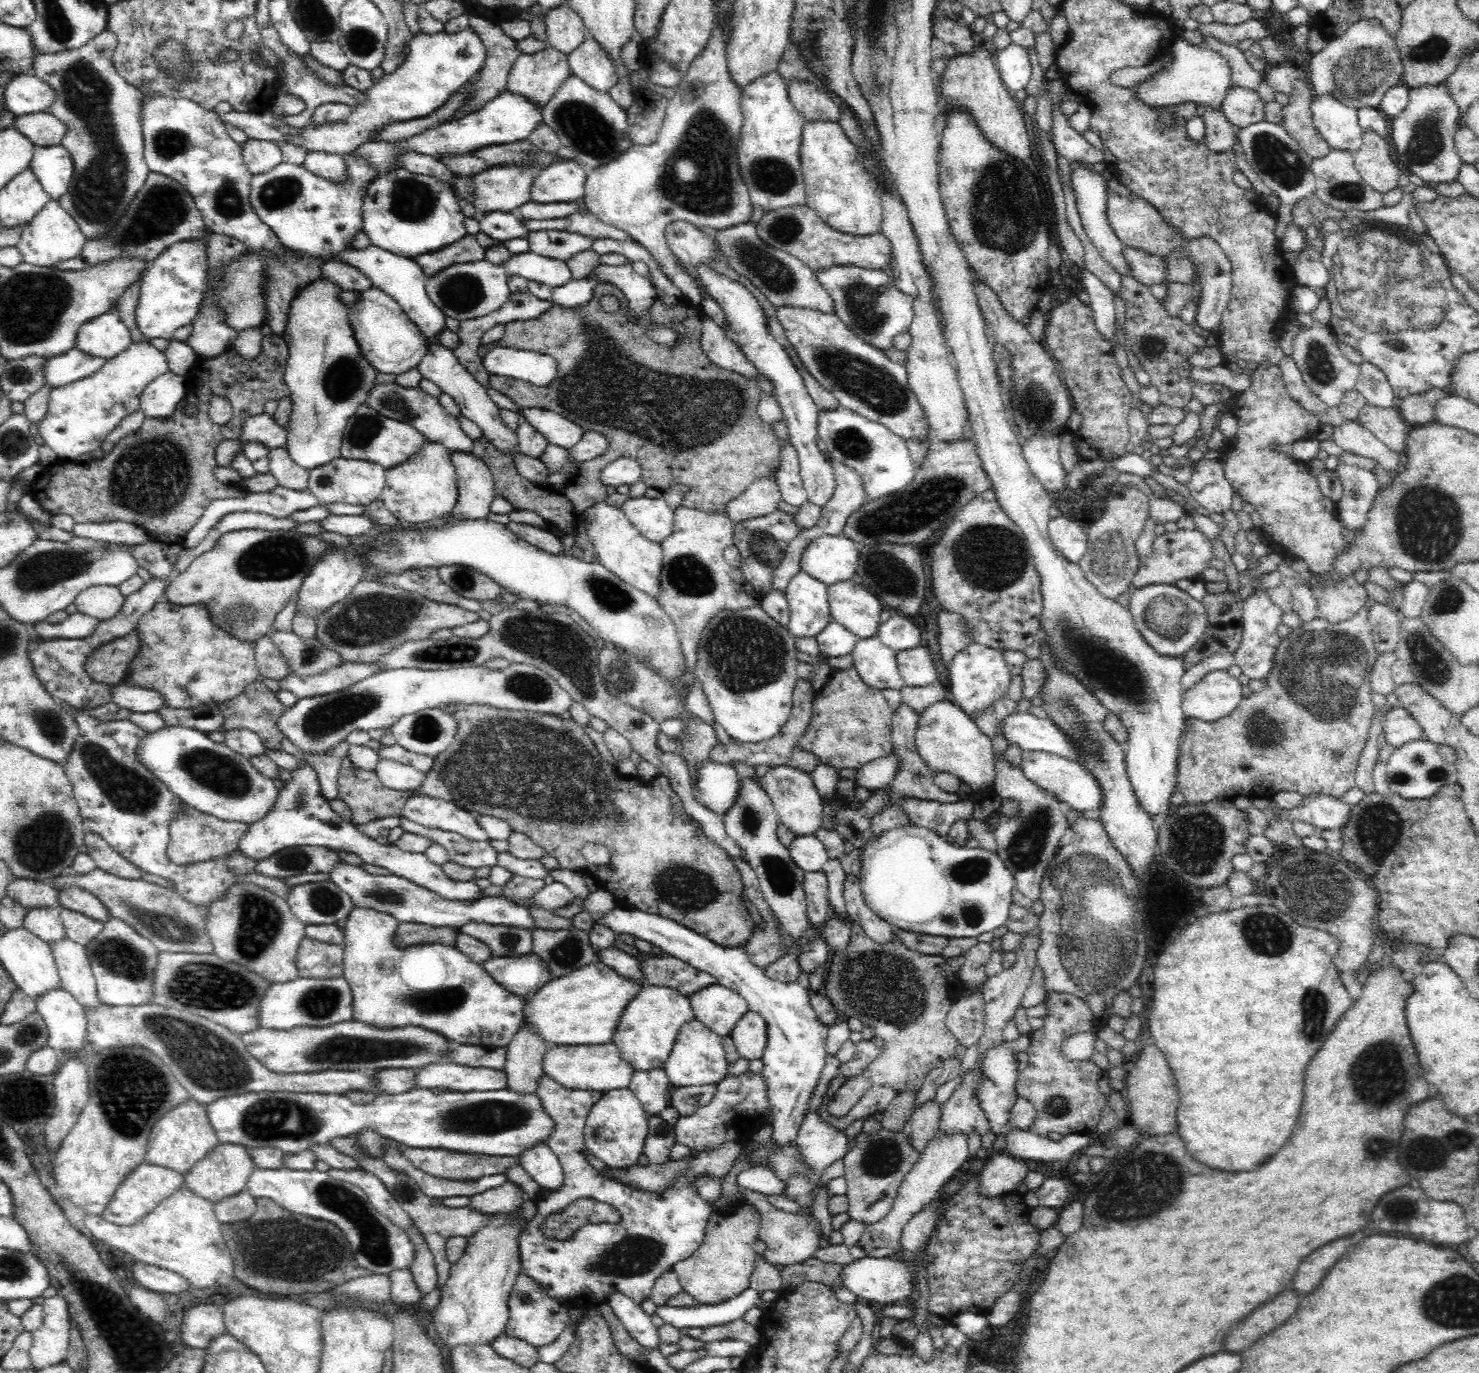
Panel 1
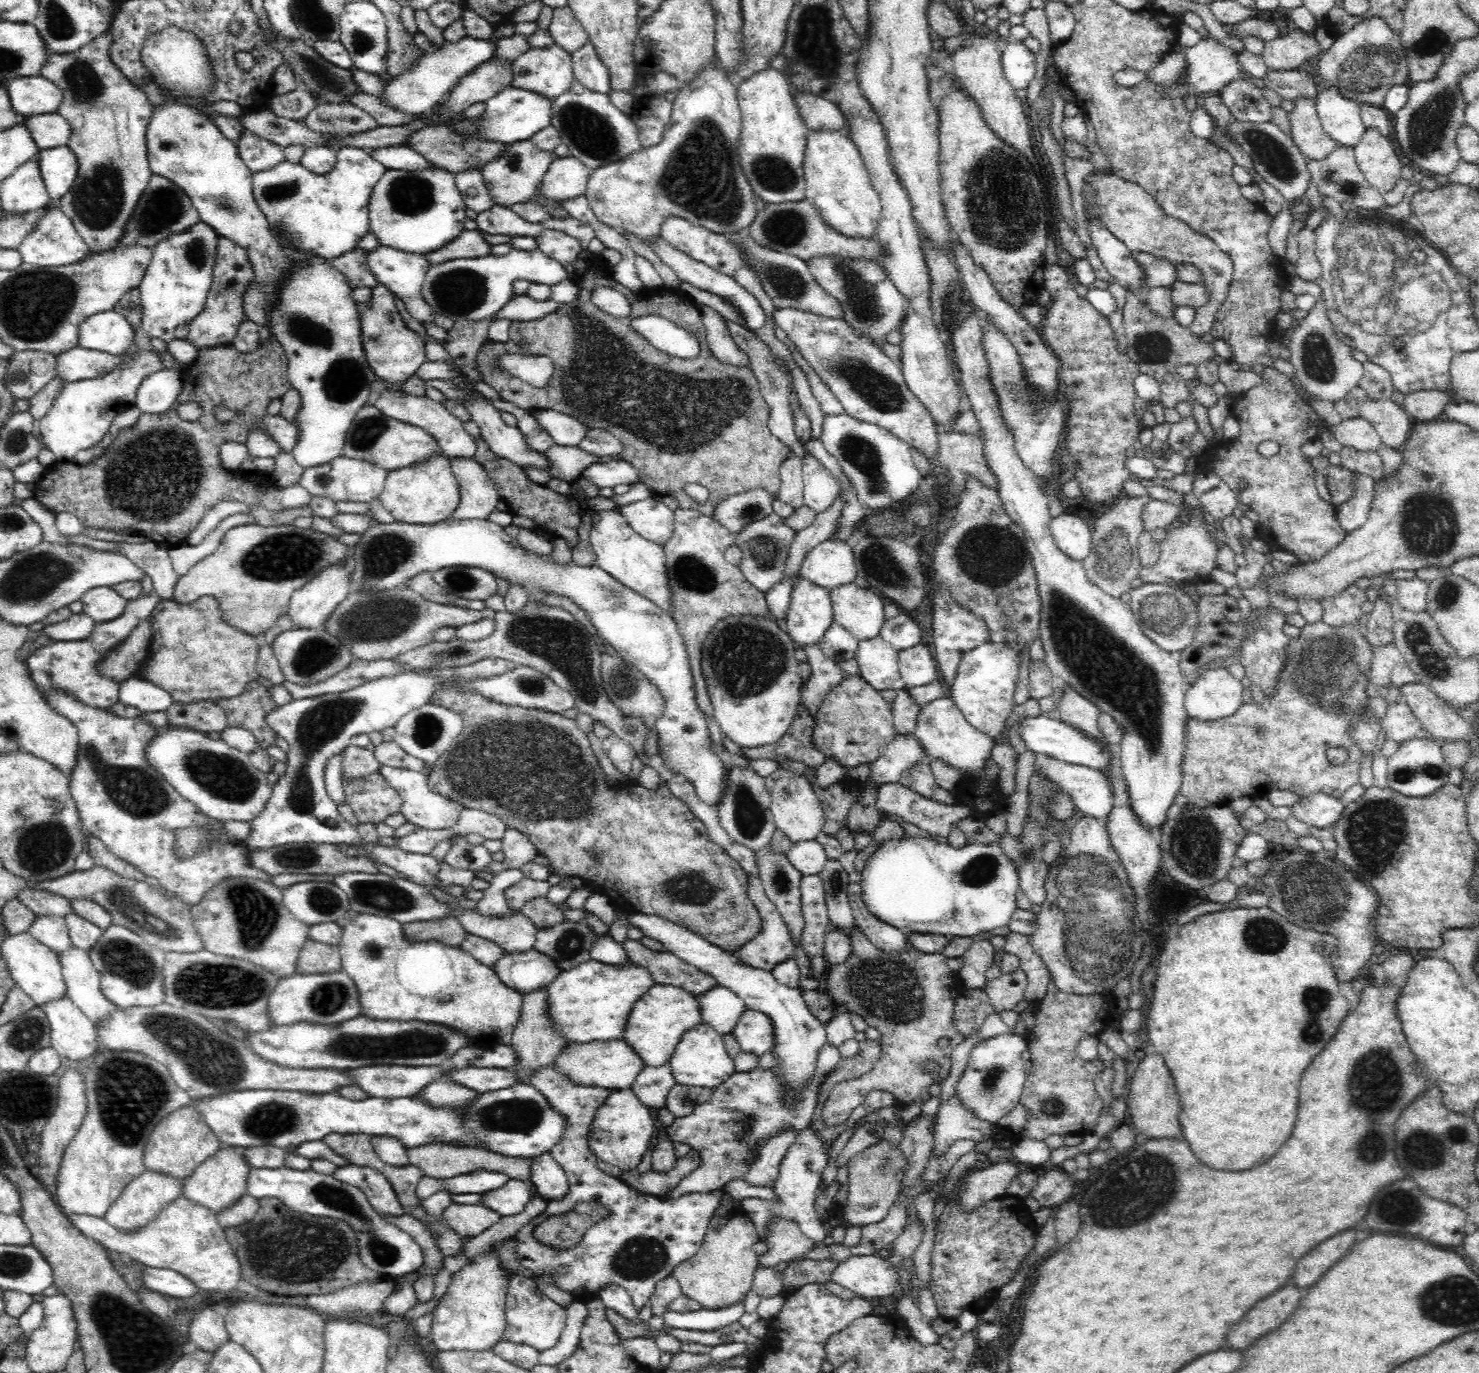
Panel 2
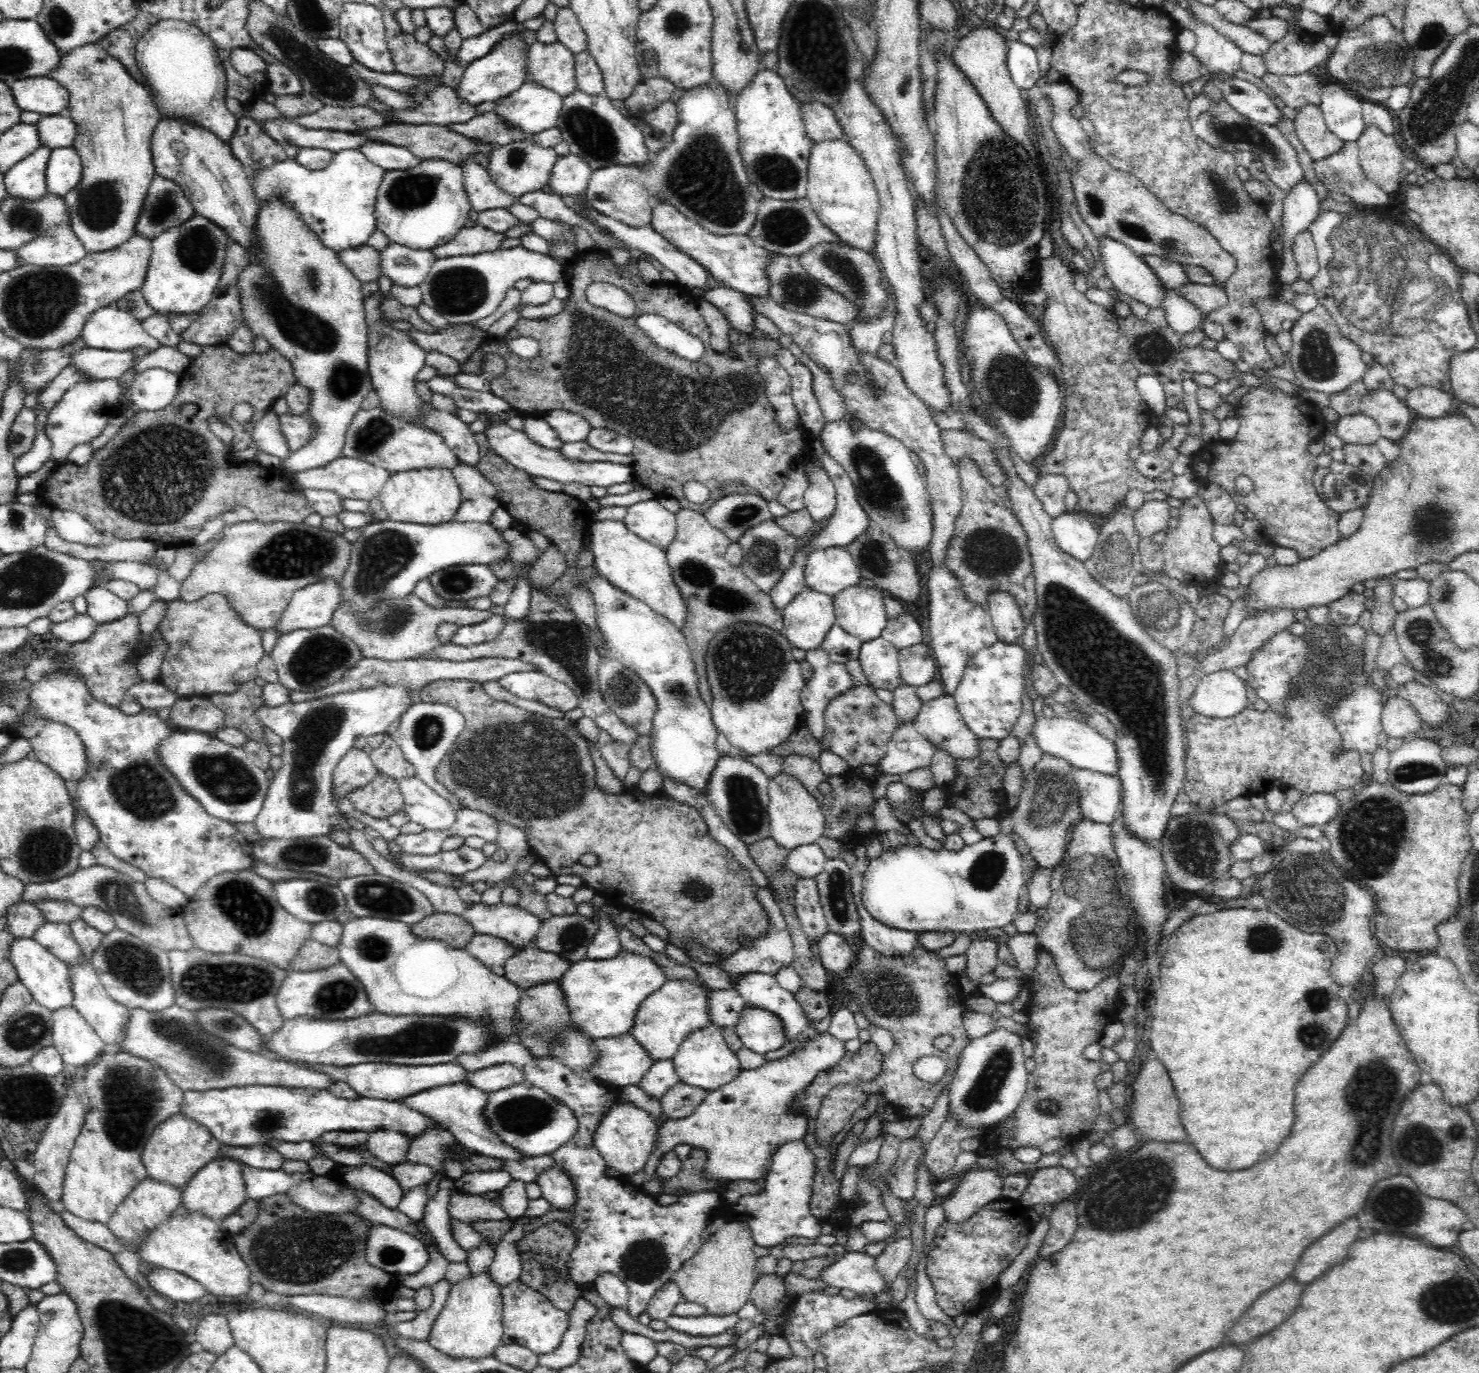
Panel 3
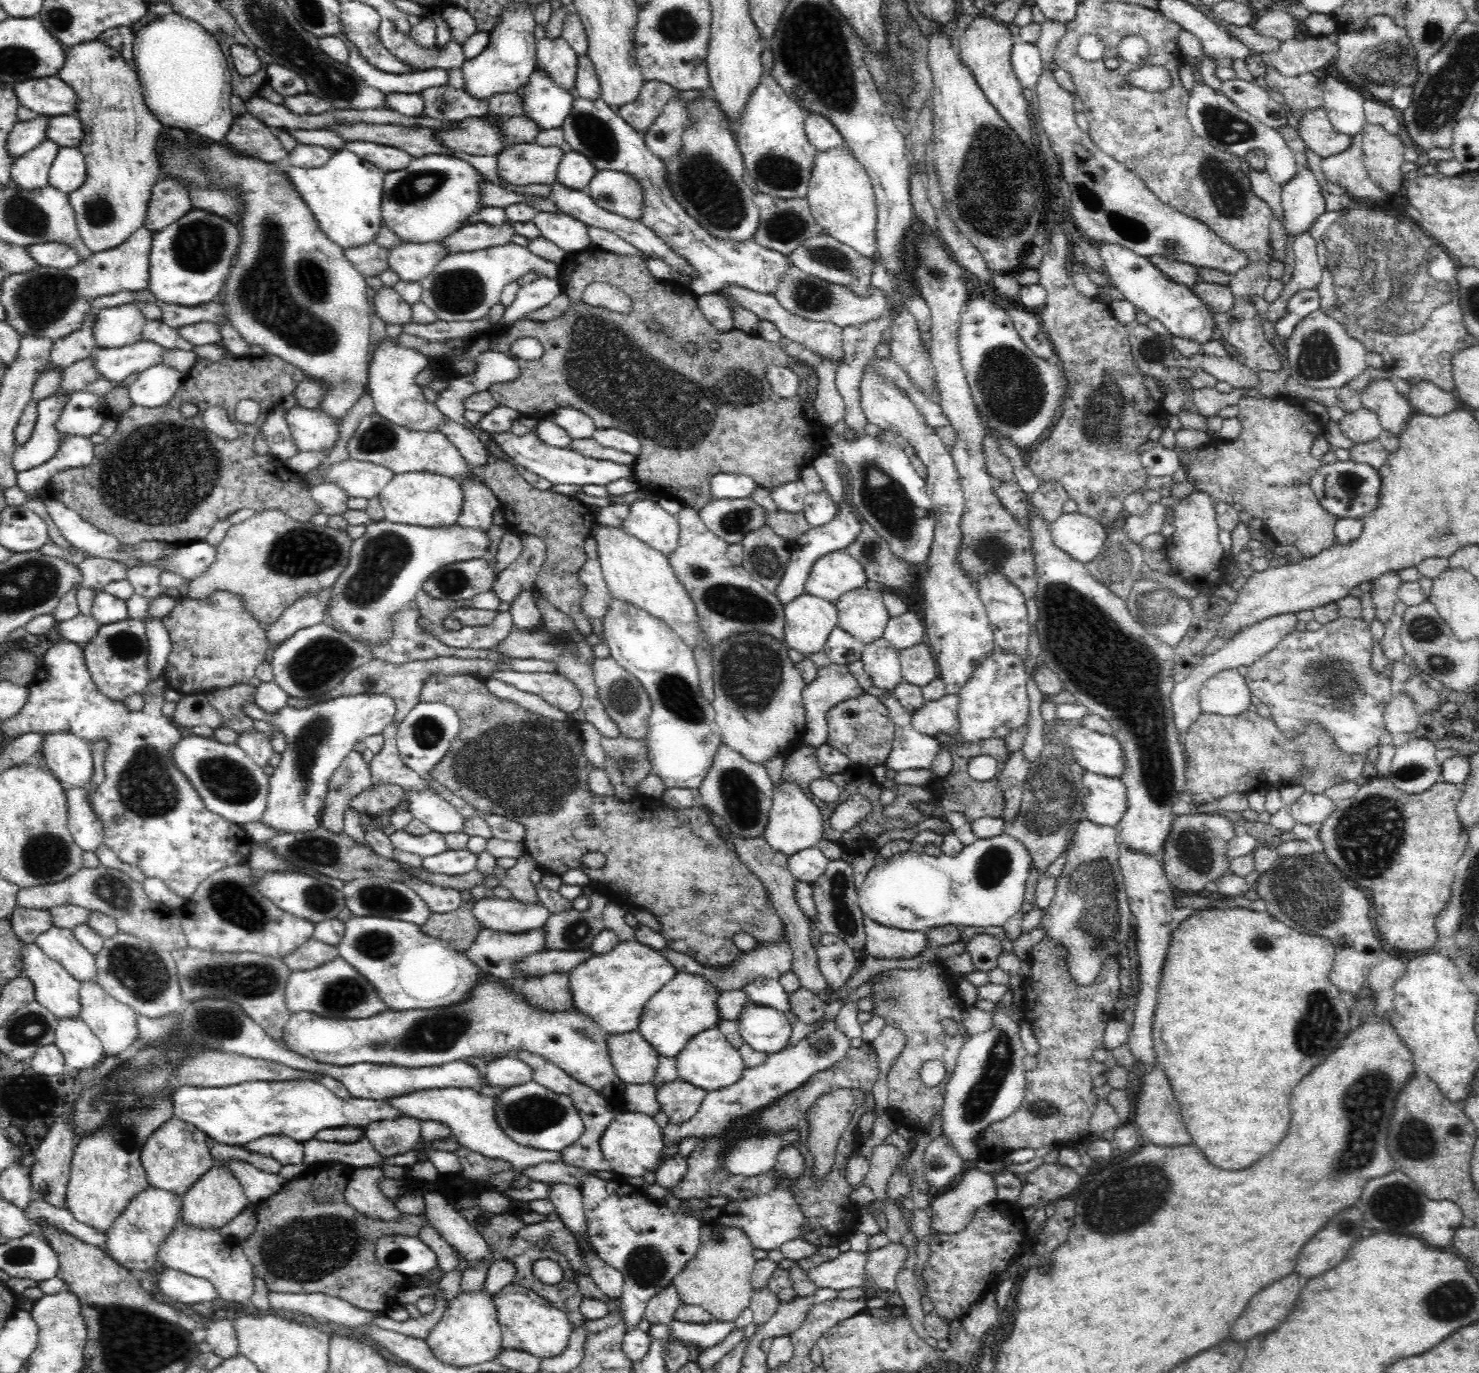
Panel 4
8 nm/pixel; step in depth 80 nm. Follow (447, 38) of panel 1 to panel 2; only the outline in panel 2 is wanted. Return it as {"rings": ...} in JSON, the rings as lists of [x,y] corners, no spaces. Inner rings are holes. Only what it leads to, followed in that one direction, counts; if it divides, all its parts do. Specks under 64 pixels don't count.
{"rings":[[[515,23],[500,24],[495,27],[494,36],[486,40],[464,36],[458,42],[444,41],[443,46],[438,49],[428,41],[426,35],[421,32],[413,35],[413,41],[418,48],[418,60],[410,70],[406,70],[401,75],[392,77],[385,83],[385,94],[382,94],[382,103],[386,106],[394,107],[394,110],[402,110],[407,114],[422,114],[426,110],[432,109],[438,102],[451,92],[452,88],[460,81],[460,78],[469,74],[481,65],[482,62],[490,60],[496,53],[498,42],[502,38],[515,35]]]}

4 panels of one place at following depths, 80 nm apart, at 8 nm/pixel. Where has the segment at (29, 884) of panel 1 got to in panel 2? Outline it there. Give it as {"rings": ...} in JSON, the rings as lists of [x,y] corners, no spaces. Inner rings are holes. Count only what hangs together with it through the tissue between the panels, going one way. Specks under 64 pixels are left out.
{"rings":[[[24,889],[18,893],[17,899],[30,908],[36,916],[58,916],[66,918],[68,914],[74,914],[71,901],[46,891],[32,891],[32,889]]]}

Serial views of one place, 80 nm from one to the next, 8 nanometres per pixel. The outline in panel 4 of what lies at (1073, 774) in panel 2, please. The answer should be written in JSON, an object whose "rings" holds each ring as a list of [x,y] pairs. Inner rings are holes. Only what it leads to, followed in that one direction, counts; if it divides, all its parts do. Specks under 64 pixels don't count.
{"rings":[[[1086,771],[1082,783],[1083,811],[1086,812],[1087,820],[1100,826],[1118,826],[1127,810],[1127,789],[1122,779]]]}

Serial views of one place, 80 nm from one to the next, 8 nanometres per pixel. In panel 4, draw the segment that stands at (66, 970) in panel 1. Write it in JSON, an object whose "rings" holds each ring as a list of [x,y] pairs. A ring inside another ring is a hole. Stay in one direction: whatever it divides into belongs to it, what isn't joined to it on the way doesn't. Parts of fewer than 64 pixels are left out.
{"rings":[[[82,981],[79,983],[79,1004],[81,1004],[81,1019],[90,1027],[90,1030],[100,1039],[105,1054],[127,1053],[132,1049],[137,1039],[137,1015],[134,1010],[122,1002],[118,1002],[97,983]]]}

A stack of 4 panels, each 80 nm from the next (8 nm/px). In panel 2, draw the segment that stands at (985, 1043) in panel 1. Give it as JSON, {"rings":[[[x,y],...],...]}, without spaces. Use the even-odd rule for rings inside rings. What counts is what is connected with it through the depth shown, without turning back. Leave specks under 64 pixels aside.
{"rings":[[[1019,969],[1012,974],[1001,974],[996,979],[987,981],[983,990],[994,1005],[995,1012],[1002,1012],[1012,1010],[1022,1000],[1027,986],[1028,979],[1024,971]]]}

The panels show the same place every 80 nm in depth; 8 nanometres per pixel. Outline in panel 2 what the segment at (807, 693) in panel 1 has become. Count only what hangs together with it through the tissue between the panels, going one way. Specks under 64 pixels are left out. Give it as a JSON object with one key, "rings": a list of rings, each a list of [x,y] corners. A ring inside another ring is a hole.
{"rings":[[[800,694],[800,704],[797,708],[797,712],[795,713],[794,722],[787,728],[786,734],[783,735],[778,742],[770,743],[769,745],[759,746],[759,747],[742,747],[742,752],[744,752],[744,756],[748,758],[770,758],[770,760],[786,761],[794,760],[803,762],[809,768],[818,768],[822,762],[825,760],[824,754],[819,752],[815,745],[813,744],[813,740],[811,740],[811,736],[813,735],[815,722],[808,711],[806,711],[806,706],[801,702],[801,694]]]}

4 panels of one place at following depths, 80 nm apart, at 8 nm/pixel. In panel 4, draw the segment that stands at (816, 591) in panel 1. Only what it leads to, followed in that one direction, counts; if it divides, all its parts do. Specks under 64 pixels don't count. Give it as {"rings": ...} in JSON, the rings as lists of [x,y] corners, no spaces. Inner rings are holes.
{"rings":[[[801,594],[785,604],[784,645],[810,656],[822,651],[831,630],[839,626],[836,605],[816,595]]]}

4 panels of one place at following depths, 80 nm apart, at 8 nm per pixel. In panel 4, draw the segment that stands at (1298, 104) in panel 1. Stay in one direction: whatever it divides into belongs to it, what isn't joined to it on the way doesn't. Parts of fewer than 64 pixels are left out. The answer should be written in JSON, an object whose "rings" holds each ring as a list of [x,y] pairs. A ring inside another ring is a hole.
{"rings":[[[1323,107],[1306,111],[1299,120],[1299,136],[1320,158],[1346,150],[1354,137],[1340,134],[1331,124]]]}

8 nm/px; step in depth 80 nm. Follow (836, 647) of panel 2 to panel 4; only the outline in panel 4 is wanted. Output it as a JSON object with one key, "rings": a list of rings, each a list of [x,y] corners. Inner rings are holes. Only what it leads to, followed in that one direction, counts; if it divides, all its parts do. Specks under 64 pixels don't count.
{"rings":[[[834,627],[825,642],[824,654],[837,665],[860,661],[865,644],[848,634],[842,627]]]}

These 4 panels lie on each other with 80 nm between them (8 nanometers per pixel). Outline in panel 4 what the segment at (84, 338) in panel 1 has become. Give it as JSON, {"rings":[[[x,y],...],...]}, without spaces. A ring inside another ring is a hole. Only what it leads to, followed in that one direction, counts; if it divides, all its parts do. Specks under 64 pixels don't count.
{"rings":[[[134,303],[117,305],[98,312],[94,340],[98,348],[118,349],[134,345],[147,318]]]}

